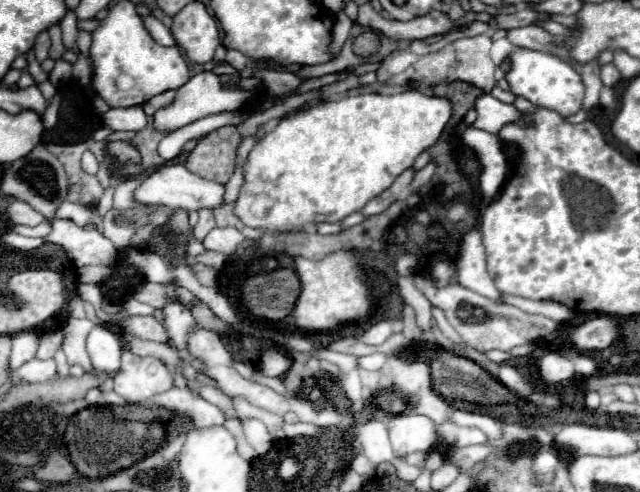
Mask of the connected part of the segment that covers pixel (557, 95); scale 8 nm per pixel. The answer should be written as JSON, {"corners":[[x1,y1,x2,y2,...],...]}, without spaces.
{"corners":[[516,49,508,55,508,59,510,59,510,69,506,71,506,81,510,83,510,91,514,95,524,97,538,107,556,111,562,117,574,115,582,109,584,83,570,63,566,63,556,55,530,51,530,49]]}

